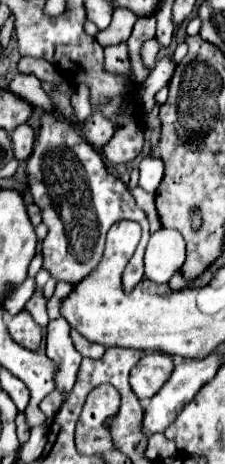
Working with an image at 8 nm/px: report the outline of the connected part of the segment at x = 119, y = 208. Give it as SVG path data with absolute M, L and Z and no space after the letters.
M52 115L42 117L42 129L34 143L34 151L28 159L28 185L34 203L42 209L42 221L48 225L48 237L44 239L44 267L56 281L80 283L102 259L104 239L108 229L122 221L132 219L142 225L142 239L132 255L132 261L124 269L124 287L132 289L144 277L144 249L148 245L148 219L134 203L128 187L108 173L100 153L82 139L76 129Z

